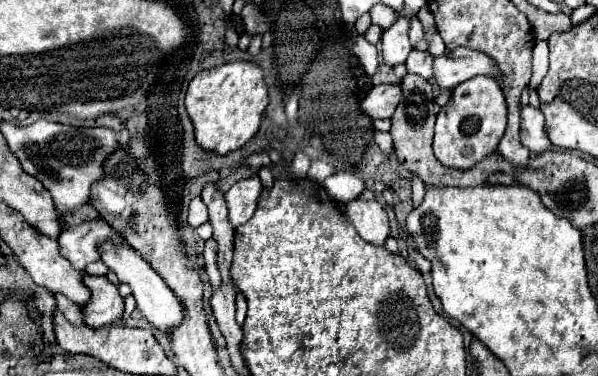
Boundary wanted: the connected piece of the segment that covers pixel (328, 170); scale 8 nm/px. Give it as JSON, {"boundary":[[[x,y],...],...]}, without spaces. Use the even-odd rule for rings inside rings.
{"boundary":[[[315,160],[313,164],[311,164],[311,168],[309,168],[309,178],[311,180],[315,180],[315,182],[323,182],[327,176],[331,176],[331,174],[335,174],[337,170],[335,170],[335,166],[331,166],[331,164],[327,164],[327,162],[321,162],[321,160]]]}

